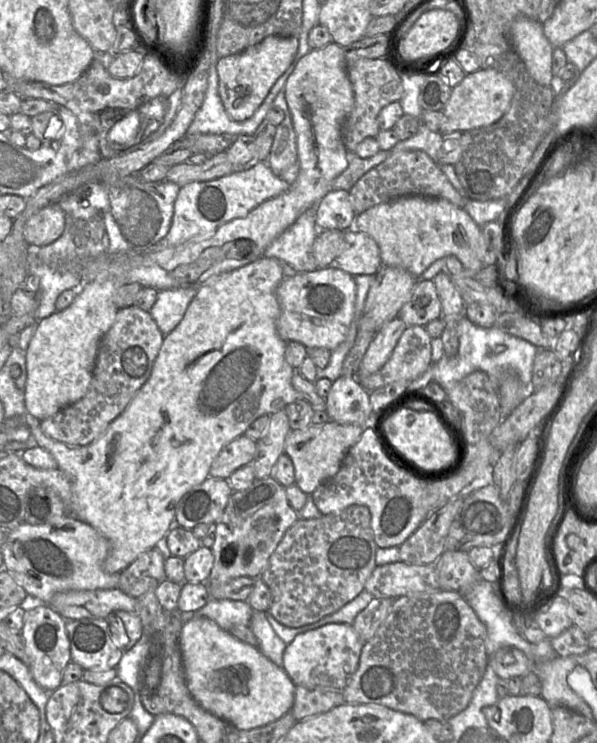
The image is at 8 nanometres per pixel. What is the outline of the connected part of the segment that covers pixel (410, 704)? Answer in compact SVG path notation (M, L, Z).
M439 590L435 592L418 592L406 594L394 599L391 610L385 621L378 628L375 635L364 643L359 665L356 672L348 679L342 690L343 698L347 704L381 705L394 711L409 714L424 722L429 719L442 723L462 712L469 705L472 693L481 681L488 665L486 653L487 628L479 619L475 611L458 591Z

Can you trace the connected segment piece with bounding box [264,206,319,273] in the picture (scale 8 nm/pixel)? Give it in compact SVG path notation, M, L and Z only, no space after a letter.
M316 206L305 211L265 250L264 256L290 265L298 273L318 269L312 253L319 233L316 225Z

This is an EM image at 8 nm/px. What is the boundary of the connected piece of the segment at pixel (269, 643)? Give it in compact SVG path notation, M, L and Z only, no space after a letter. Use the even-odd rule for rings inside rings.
M253 611L250 628L257 638L257 648L277 666L283 666L283 655L287 644L275 633L266 612Z

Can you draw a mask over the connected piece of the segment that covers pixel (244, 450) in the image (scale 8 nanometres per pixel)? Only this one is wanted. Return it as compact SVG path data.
M241 435L228 443L211 465L209 476L228 479L237 469L252 464L257 455L257 441Z

